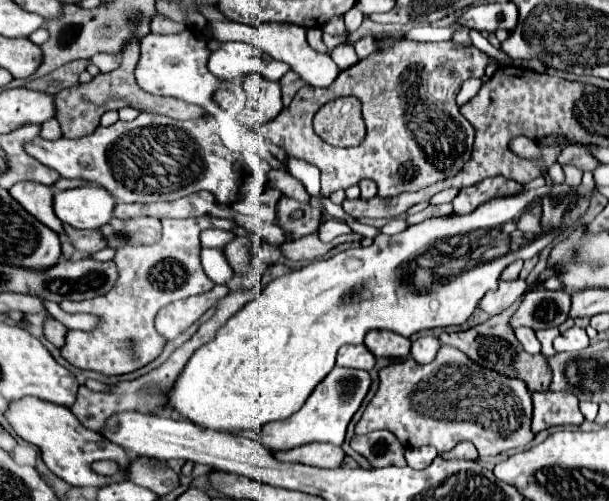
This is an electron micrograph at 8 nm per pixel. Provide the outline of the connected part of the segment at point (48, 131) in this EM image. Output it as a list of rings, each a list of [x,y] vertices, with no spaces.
[[[55,118],[47,120],[45,124],[41,124],[41,136],[47,138],[47,140],[53,140],[53,138],[59,138],[61,136],[61,130],[59,130],[59,122]]]

